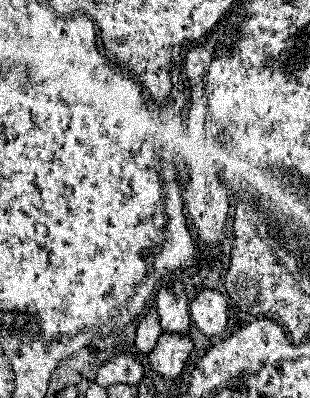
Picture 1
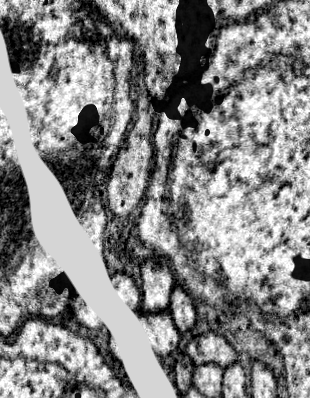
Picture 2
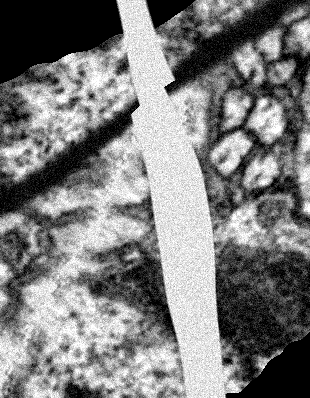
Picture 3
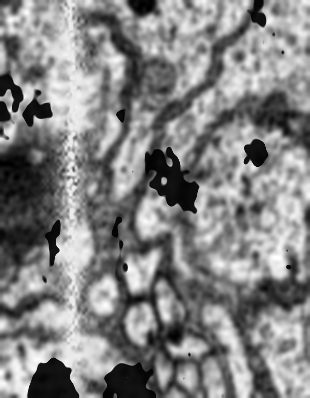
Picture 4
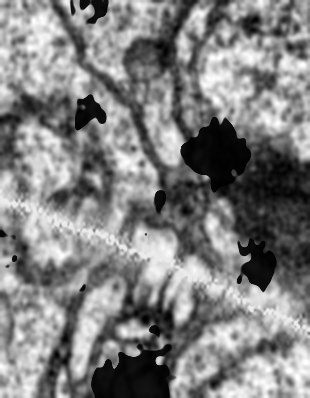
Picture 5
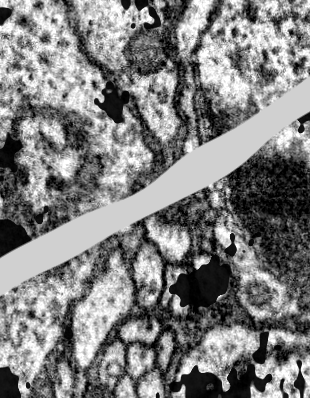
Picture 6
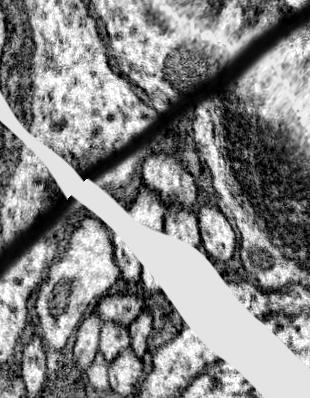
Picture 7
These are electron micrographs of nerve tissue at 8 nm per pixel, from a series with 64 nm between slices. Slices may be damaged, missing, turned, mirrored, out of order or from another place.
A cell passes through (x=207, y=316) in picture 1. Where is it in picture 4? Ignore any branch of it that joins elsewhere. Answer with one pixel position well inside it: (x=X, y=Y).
(x=103, y=294)

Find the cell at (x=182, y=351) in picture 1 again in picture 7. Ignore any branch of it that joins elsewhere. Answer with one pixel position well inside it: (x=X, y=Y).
(x=183, y=230)

